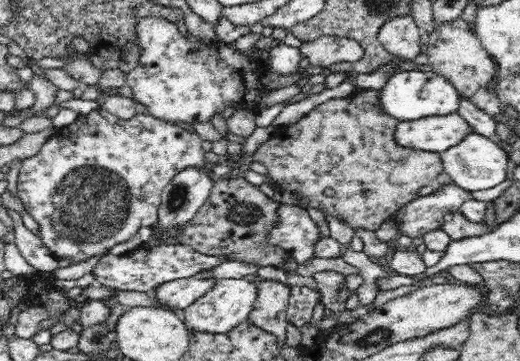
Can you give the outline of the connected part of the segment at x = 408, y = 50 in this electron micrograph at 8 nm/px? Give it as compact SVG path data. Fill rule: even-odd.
M412 16L394 18L380 28L378 39L383 49L393 57L412 62L421 55L420 31Z

